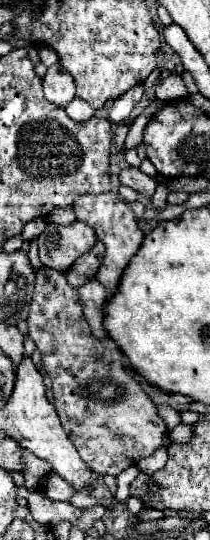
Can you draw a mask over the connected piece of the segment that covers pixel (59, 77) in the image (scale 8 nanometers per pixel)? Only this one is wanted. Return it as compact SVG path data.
M60 64L48 68L48 72L42 78L42 86L44 86L46 100L60 108L64 108L76 96L74 80L70 74L66 74L64 68L60 68Z

